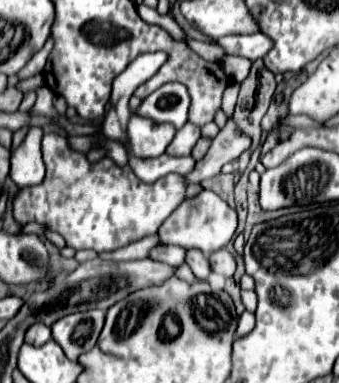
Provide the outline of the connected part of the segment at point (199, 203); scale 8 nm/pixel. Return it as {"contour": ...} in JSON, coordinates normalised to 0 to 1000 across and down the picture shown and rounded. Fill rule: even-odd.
{"contour":[[[596,499],[572,520],[537,525],[537,535],[478,582],[466,614],[490,640],[531,640],[543,650],[584,650],[602,666],[619,666],[655,645],[667,645],[696,603],[696,551],[673,540],[661,520],[649,520],[625,499]]]}

